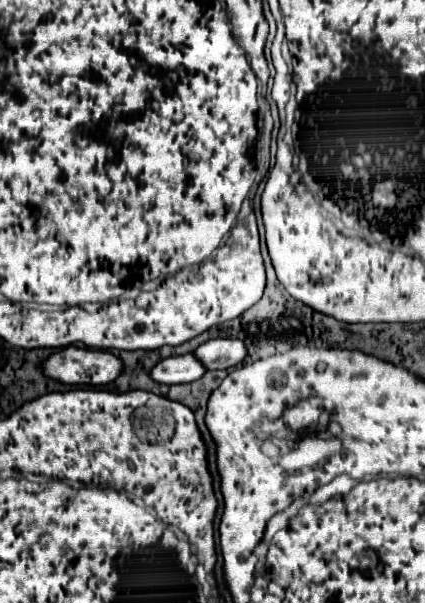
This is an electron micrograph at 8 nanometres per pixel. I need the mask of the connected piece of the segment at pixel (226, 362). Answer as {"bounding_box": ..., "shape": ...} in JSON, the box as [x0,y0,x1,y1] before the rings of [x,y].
{"bounding_box":[193,338,245,370],"shape":[[[237,338],[207,340],[193,352],[193,356],[205,366],[205,370],[225,370],[239,364],[245,354],[245,344]]]}

